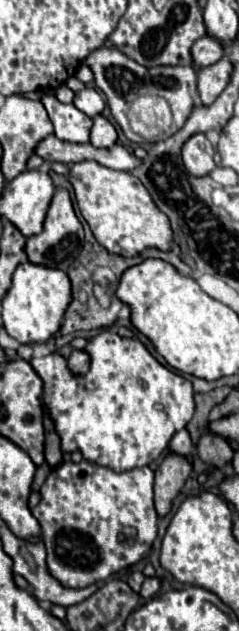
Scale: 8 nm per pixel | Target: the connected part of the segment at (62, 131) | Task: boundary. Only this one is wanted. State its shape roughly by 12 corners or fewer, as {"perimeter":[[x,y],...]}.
{"perimeter":[[52,94],[40,102],[60,140],[88,142],[92,118]]}

